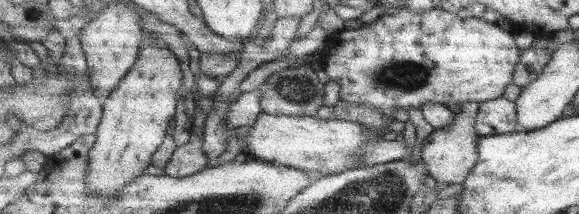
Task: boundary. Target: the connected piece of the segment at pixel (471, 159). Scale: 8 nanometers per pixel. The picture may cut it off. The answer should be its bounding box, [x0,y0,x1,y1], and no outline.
[422,101,484,183]

